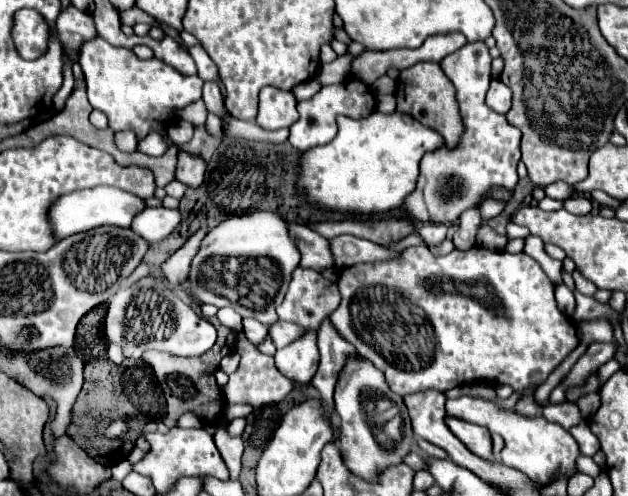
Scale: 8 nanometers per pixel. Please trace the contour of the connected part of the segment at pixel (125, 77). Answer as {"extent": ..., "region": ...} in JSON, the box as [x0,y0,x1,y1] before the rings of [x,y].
{"extent":[80,36,204,146],"region":[[[100,36],[82,44],[80,66],[92,108],[108,116],[108,126],[112,130],[132,130],[138,140],[144,140],[150,132],[158,132],[168,146],[176,146],[168,136],[168,122],[172,122],[176,110],[202,98],[204,82],[196,74],[180,74],[176,68],[158,62],[156,58],[140,60],[132,50],[114,48]]]}

